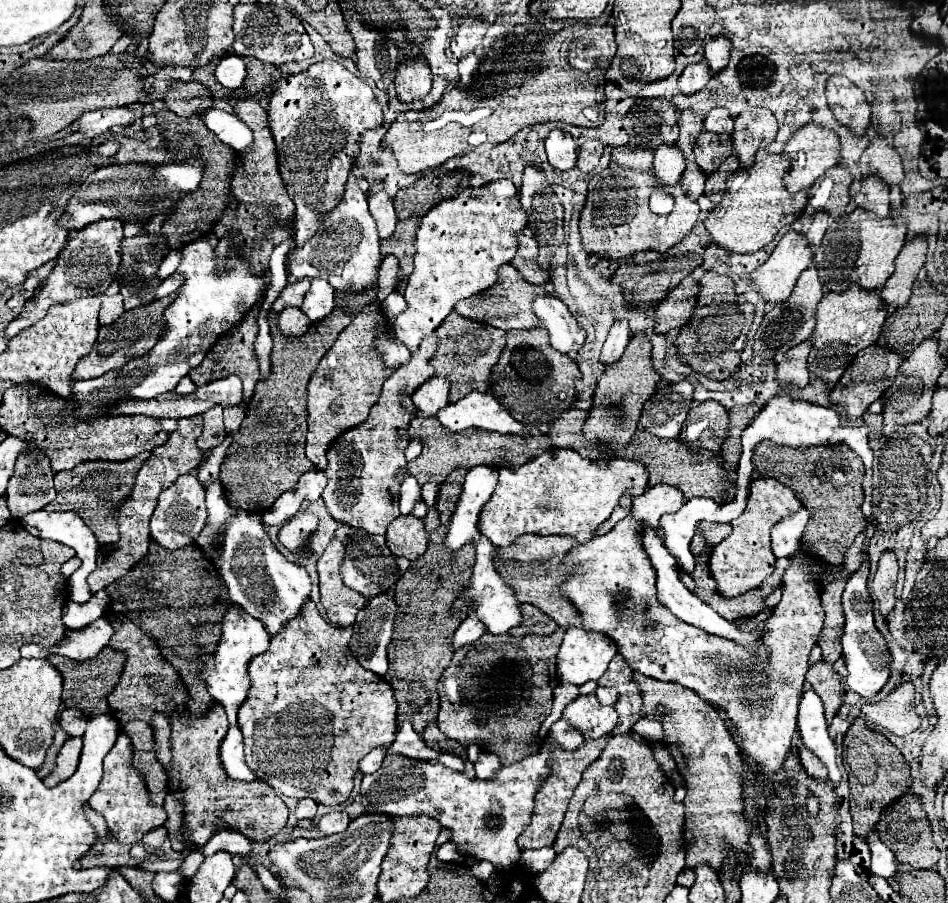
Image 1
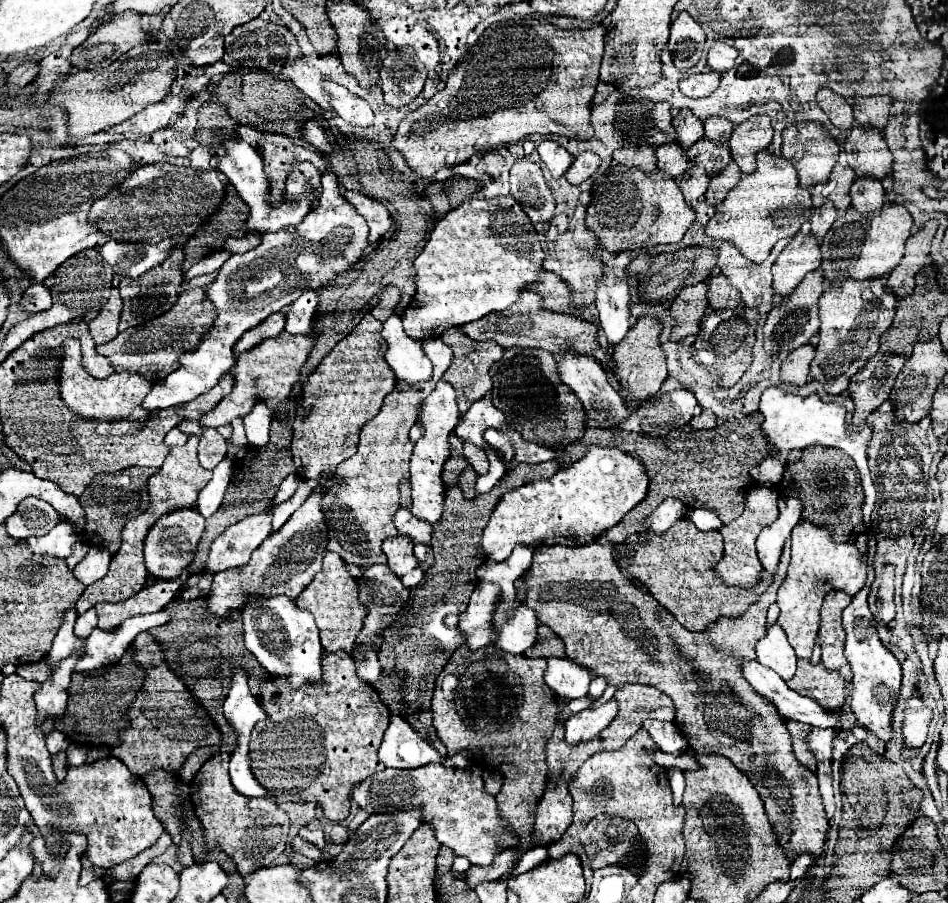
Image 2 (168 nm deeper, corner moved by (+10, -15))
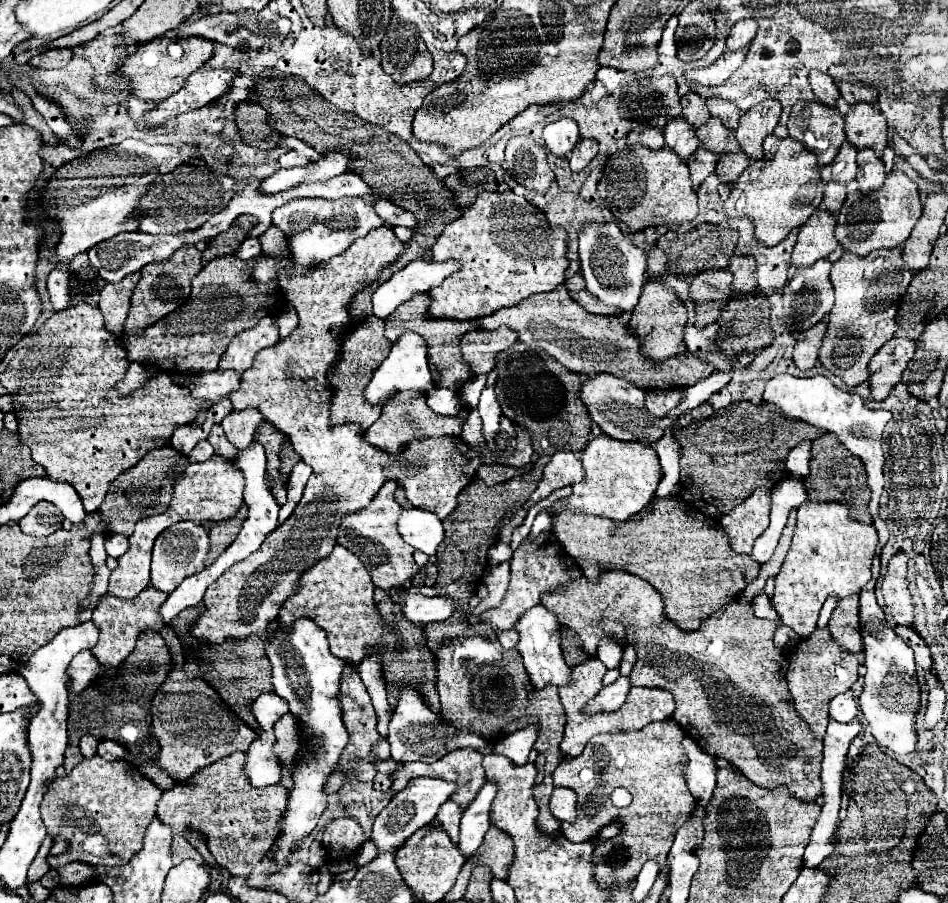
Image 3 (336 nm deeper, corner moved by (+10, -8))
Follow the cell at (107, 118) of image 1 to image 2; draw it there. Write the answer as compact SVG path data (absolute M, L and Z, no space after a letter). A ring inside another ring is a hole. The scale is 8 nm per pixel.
M180 93L180 95L172 95L168 101L160 101L154 103L152 107L146 107L142 113L130 117L128 121L114 125L112 133L120 133L120 135L148 135L154 133L158 129L168 127L168 123L178 117L188 101L188 93Z

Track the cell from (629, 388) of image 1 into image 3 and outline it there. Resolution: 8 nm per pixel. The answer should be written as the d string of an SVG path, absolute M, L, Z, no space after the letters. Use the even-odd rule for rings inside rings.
M648 280L642 292L644 294L640 296L640 302L634 308L634 312L632 312L630 326L640 336L640 342L642 342L642 348L644 348L644 356L648 354L650 360L666 360L666 358L672 358L682 348L684 326L688 322L686 304L684 304L684 300L680 300L680 296L672 288L664 288L656 280Z

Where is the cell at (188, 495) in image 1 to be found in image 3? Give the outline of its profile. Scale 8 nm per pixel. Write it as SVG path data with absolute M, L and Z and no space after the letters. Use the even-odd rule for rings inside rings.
M180 522L180 524L174 524L172 528L164 530L156 542L154 542L154 552L152 552L152 586L156 590L162 590L162 592L174 592L176 586L192 576L192 574L198 574L202 568L206 568L206 556L208 556L208 550L210 550L210 542L208 542L208 532L206 528L202 526L196 526L196 524L190 524L190 522Z

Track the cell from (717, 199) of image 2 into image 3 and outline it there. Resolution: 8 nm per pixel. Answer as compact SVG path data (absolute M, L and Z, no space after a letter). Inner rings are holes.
M736 150L732 154L722 154L720 160L718 160L718 166L716 166L716 174L726 180L726 182L732 182L736 180L750 164L750 158L744 156L744 152Z

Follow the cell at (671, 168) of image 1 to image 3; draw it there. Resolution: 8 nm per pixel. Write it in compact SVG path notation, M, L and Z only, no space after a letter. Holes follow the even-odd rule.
M674 118L664 126L666 146L672 148L678 156L682 156L686 160L700 146L700 140L696 138L694 132L696 132L696 128L690 126L684 118Z

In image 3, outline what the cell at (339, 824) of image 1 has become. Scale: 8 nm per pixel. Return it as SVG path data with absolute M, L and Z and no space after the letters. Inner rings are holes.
M354 818L332 820L322 836L322 846L326 850L328 862L338 862L356 856L356 852L364 842L366 842L366 834L362 832L358 820Z

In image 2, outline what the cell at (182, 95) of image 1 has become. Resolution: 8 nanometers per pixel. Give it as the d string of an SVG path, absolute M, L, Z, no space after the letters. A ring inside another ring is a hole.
M208 101L198 109L198 123L200 125L194 139L200 145L216 147L218 143L224 143L224 139L236 137L234 127L238 123L230 115L226 115L226 107L216 101Z

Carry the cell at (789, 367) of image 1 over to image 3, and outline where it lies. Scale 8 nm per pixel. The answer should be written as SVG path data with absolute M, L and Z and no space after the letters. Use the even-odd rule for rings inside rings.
M818 322L816 326L812 326L800 334L796 348L794 348L794 364L800 370L810 370L816 366L818 350L822 346L822 338L826 334L826 328L828 328L826 322Z

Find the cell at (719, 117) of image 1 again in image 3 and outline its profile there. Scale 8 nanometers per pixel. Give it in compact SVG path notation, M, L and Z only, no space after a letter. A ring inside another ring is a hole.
M712 96L706 100L708 110L712 112L712 116L718 116L726 128L736 130L738 128L738 118L740 118L740 108L728 100L722 100L718 96Z

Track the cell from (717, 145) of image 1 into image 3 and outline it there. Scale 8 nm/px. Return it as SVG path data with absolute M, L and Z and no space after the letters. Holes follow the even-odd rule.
M710 118L706 124L698 126L698 128L696 128L696 136L698 136L698 140L702 142L702 146L712 148L712 150L716 150L718 154L736 152L736 150L740 148L734 132L728 130L728 128L720 122L720 118Z

